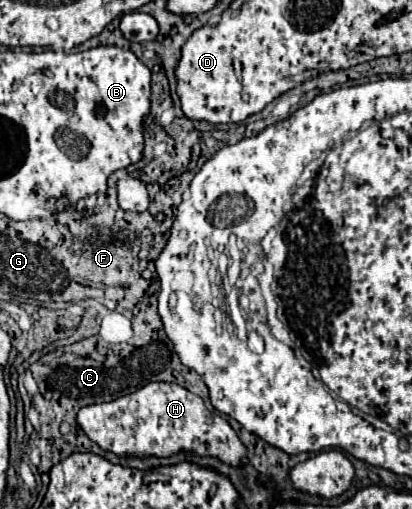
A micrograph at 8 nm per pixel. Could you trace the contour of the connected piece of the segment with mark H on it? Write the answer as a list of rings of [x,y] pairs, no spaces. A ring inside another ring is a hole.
[[[149,383],[129,395],[113,399],[109,403],[81,407],[77,413],[77,425],[93,443],[97,443],[101,449],[111,451],[119,457],[123,457],[123,455],[139,457],[139,459],[143,459],[143,457],[171,457],[179,451],[191,451],[191,453],[195,451],[201,457],[217,457],[225,465],[231,465],[231,467],[239,467],[247,459],[247,449],[239,441],[239,437],[235,435],[231,425],[219,413],[209,411],[199,395],[195,395],[175,383]]]

